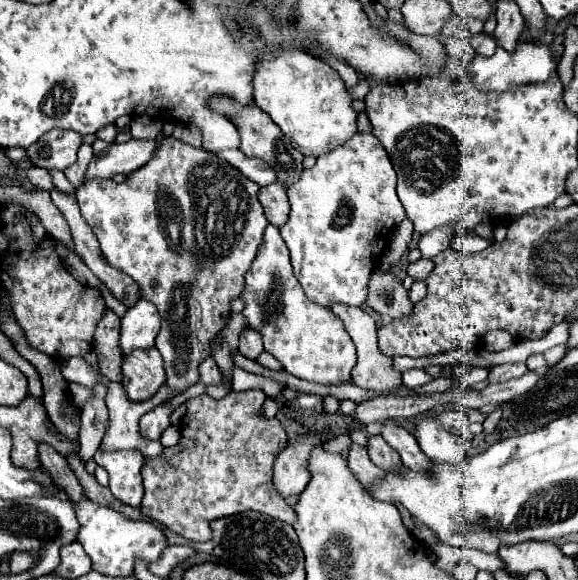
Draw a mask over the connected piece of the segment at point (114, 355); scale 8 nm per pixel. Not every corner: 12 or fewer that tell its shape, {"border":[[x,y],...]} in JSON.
{"border":[[106,309],[94,335],[100,373],[122,381],[120,317]]}

